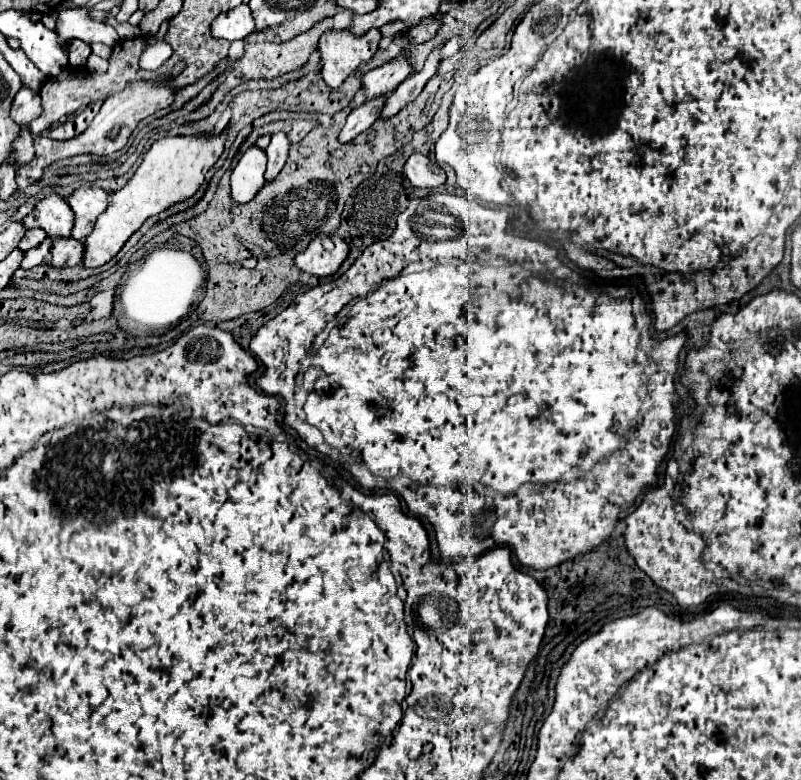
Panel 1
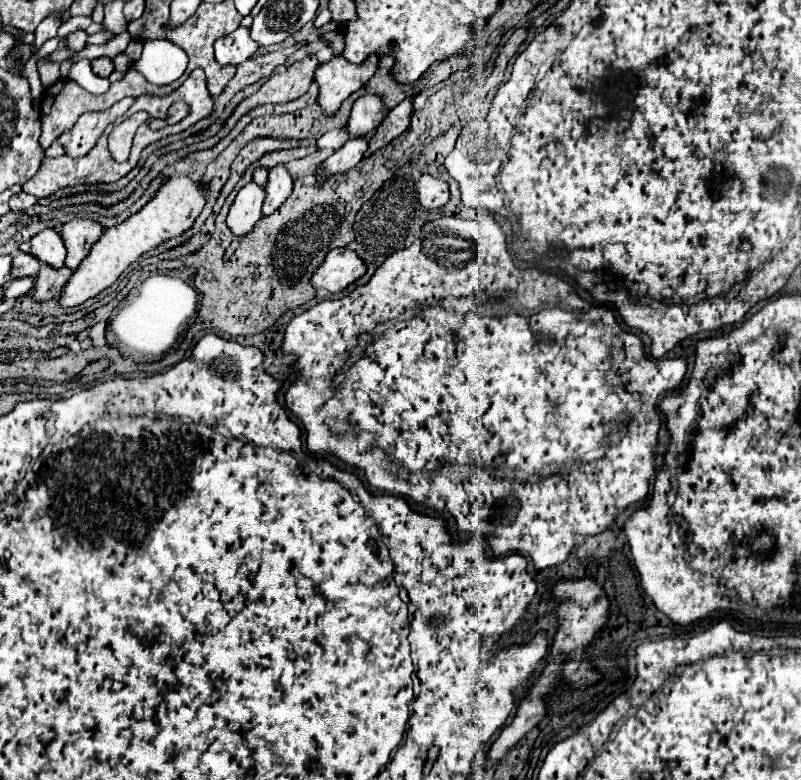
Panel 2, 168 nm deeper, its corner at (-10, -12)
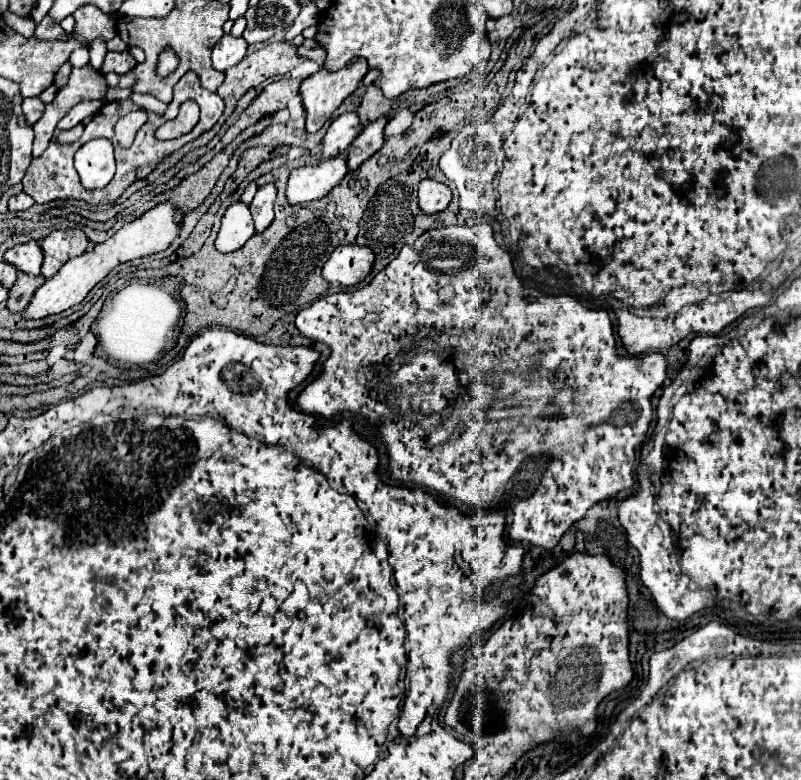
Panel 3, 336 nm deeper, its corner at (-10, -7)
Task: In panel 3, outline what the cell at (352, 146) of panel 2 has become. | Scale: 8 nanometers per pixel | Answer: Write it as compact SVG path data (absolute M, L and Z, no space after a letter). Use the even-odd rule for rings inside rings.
M348 155L324 159L318 165L304 165L290 173L286 197L290 203L306 203L324 197L348 173Z

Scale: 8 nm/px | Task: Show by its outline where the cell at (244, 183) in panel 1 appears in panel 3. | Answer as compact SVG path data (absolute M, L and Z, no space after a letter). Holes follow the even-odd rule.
M238 199L226 209L226 213L222 217L222 227L216 237L216 249L222 253L236 251L252 235L254 235L254 223L252 223L252 215L250 215L250 205L242 203Z

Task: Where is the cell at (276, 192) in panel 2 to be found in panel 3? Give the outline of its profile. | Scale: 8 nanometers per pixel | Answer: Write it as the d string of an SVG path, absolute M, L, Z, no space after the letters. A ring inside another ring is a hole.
M266 183L258 189L254 201L250 203L250 211L254 217L256 233L262 233L274 219L274 201L276 201L276 185Z

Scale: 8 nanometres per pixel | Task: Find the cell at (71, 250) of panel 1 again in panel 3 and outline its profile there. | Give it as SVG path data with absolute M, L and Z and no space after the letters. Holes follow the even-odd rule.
M20 273L18 281L12 285L10 289L10 299L8 299L8 309L10 311L22 311L26 305L30 305L32 301L32 295L36 293L36 287L40 287L44 283L44 275L26 275L26 273Z

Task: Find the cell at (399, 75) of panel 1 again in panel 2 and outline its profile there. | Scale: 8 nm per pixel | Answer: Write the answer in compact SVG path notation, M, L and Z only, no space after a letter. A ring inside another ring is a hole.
M364 94L354 102L346 130L348 130L350 138L368 136L368 134L372 134L372 130L378 128L378 124L382 122L384 116L386 116L386 108L384 108L382 100L378 96Z

